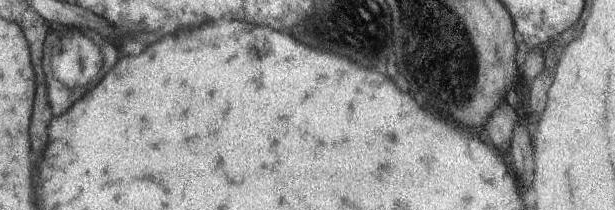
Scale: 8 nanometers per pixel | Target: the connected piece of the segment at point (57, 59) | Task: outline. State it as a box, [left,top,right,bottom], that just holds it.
[42,28,119,116]

